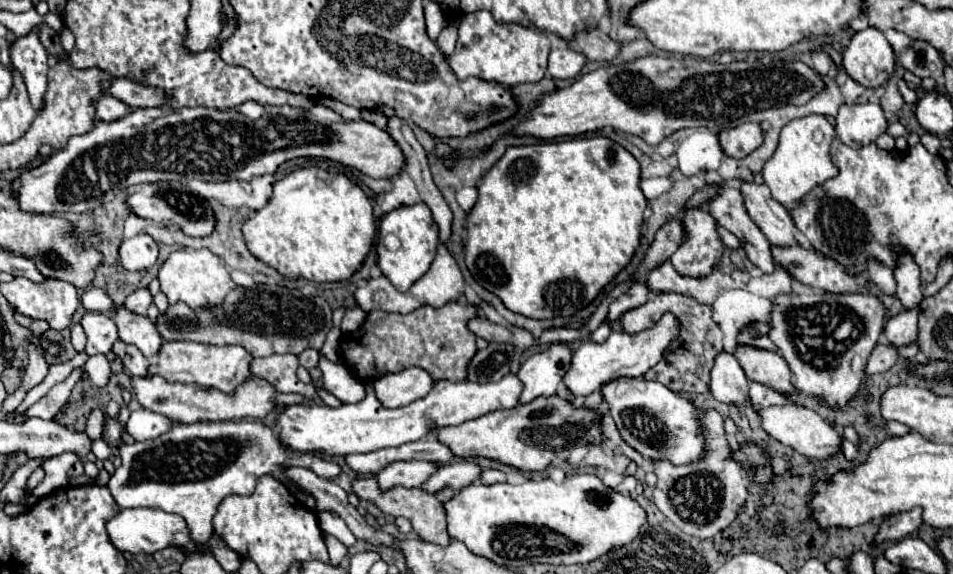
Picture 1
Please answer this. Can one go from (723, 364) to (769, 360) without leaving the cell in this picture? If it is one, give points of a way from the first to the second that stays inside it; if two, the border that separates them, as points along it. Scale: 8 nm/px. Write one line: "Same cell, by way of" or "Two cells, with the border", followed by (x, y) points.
Two cells, with the border (733, 354), (734, 357), (736, 357), (736, 359), (738, 360), (740, 367), (742, 367), (744, 373), (746, 374), (746, 377), (748, 377), (750, 382)

